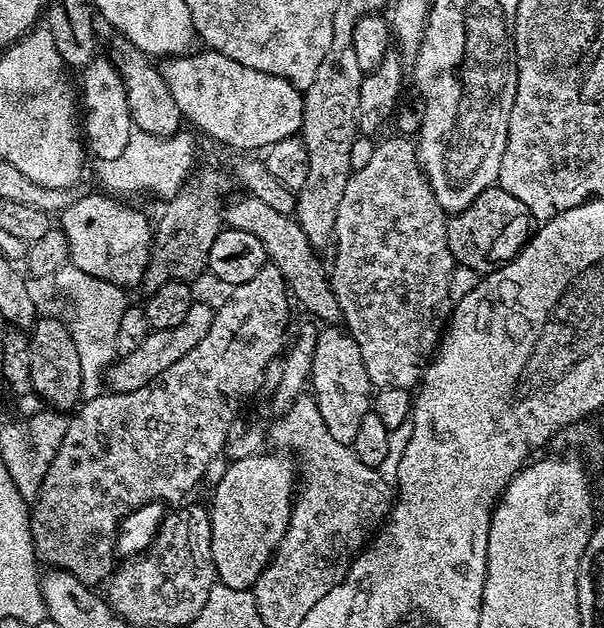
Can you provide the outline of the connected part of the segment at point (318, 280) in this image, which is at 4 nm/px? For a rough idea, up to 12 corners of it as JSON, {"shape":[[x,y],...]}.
{"shape":[[242,195],[231,228],[264,243],[291,296],[336,325],[342,308],[297,218]]}

